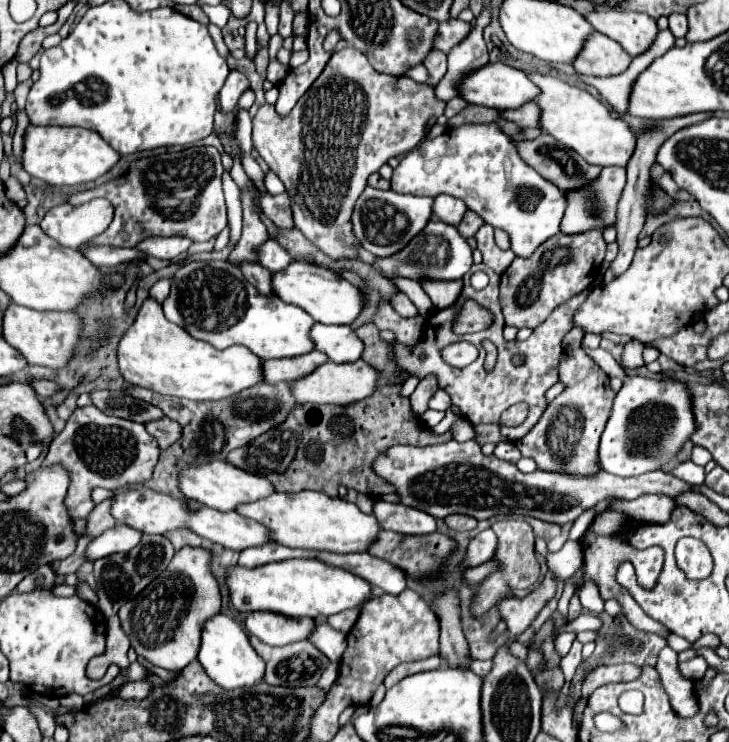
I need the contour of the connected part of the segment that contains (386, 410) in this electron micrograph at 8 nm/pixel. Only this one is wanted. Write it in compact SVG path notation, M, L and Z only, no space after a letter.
M366 324L356 330L356 334L366 346L362 358L384 374L374 396L350 406L300 404L290 412L282 426L272 428L242 448L232 450L226 460L242 470L266 476L278 492L322 490L328 496L338 496L338 486L344 484L346 488L356 492L360 490L362 494L382 496L396 490L372 472L372 460L376 460L376 456L394 444L440 444L452 440L452 430L434 434L432 428L424 424L420 426L418 416L410 408L410 398L400 394L402 384L392 384L392 376L396 376L392 346L380 338L380 330L374 324Z

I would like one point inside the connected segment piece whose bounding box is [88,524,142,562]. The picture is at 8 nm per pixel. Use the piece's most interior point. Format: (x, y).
(120, 538)

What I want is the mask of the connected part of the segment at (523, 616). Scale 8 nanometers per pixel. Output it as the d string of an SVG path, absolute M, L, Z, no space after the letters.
M548 572L542 586L528 594L526 598L512 598L500 604L500 616L508 624L510 640L516 640L536 618L540 608L554 596L556 590L556 578Z

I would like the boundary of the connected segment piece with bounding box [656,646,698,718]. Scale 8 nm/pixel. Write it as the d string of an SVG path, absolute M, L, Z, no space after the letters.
M666 646L658 656L656 670L658 670L662 686L670 698L672 710L680 718L692 718L698 712L698 696L694 690L694 682L680 676L676 656L678 654L670 646Z

